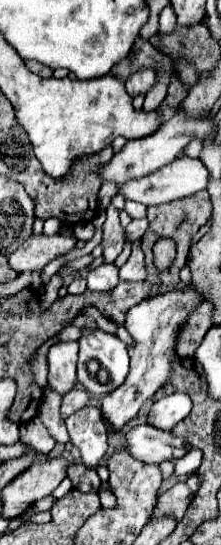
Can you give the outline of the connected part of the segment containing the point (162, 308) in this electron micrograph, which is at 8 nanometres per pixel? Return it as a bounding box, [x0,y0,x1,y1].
[101,285,199,431]

